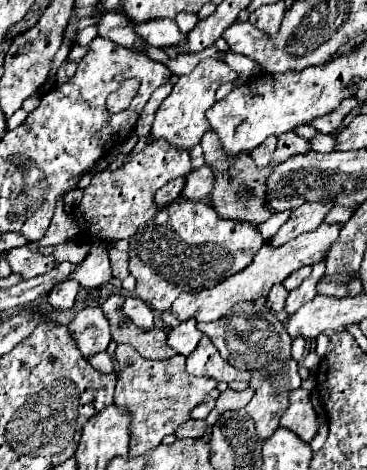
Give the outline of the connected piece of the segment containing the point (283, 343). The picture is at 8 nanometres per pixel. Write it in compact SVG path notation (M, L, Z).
M247 301L241 305L237 303L223 319L215 323L199 323L197 327L211 339L225 361L229 361L233 367L251 371L249 387L255 391L255 395L245 409L255 421L259 441L263 441L267 435L271 435L271 431L275 431L275 427L279 427L279 419L289 407L289 393L301 387L297 361L291 357L291 337L285 331L285 325L277 321L267 307L257 307Z

